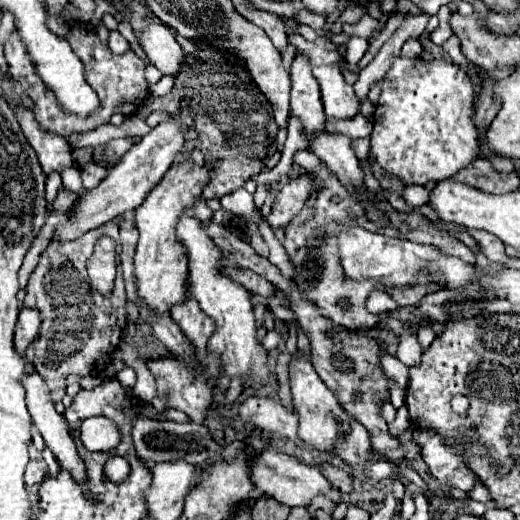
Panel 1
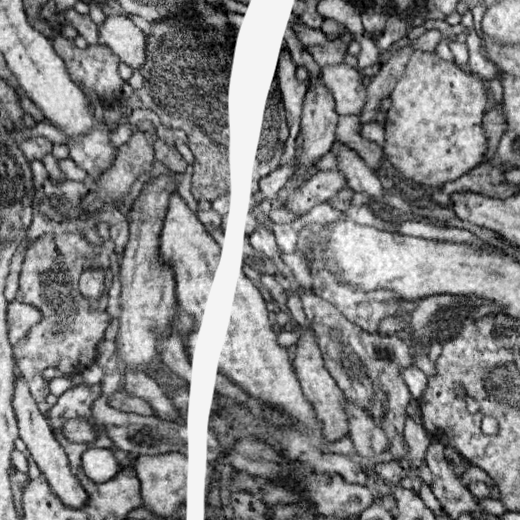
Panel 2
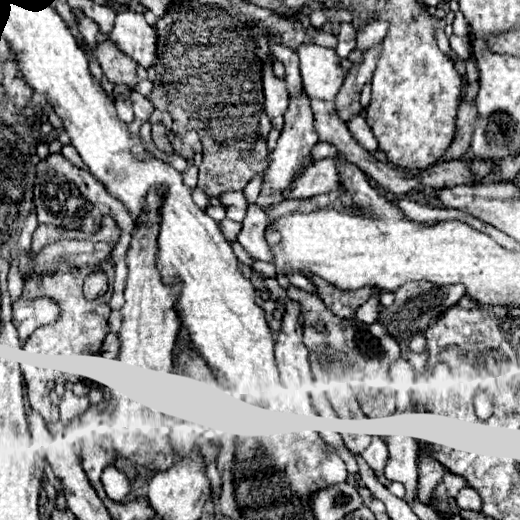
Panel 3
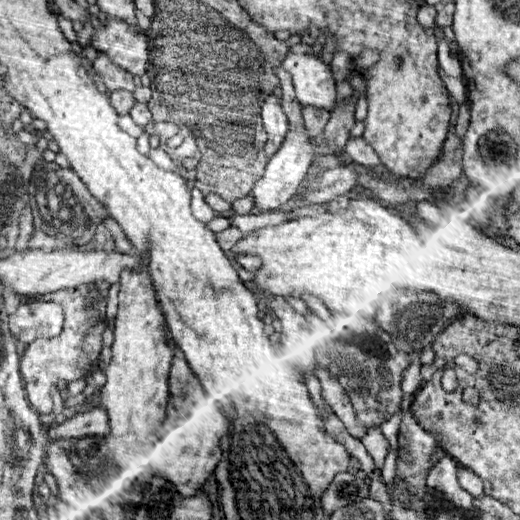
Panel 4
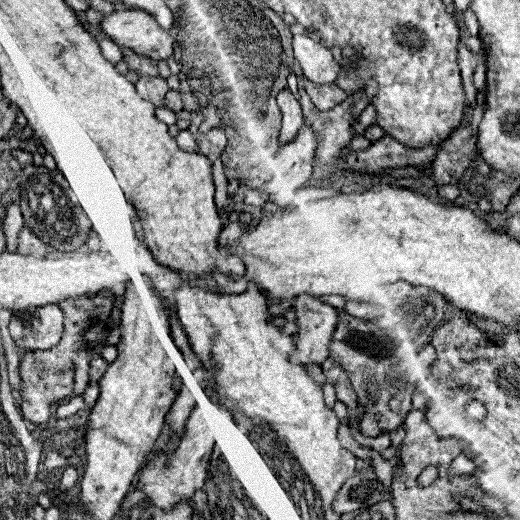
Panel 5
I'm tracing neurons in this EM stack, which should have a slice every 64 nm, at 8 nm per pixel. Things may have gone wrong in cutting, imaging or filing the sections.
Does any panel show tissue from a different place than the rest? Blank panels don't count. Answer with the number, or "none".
none

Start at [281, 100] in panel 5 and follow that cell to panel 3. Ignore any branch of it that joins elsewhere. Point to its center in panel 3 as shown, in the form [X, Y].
[277, 102]

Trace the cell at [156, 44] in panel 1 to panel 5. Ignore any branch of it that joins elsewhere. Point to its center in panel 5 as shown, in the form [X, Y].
[135, 31]

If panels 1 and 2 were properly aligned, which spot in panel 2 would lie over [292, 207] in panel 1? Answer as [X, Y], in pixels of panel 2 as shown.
[300, 208]

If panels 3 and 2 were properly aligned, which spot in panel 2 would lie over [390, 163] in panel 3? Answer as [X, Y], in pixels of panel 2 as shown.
[408, 174]

